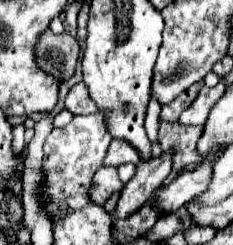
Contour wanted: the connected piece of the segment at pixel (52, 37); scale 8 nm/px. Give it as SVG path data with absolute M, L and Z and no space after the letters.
M45 30L35 44L37 64L45 70L45 74L55 76L57 80L59 80L59 54L63 58L61 78L69 80L75 72L75 62L79 58L79 52L81 52L81 46L69 32L53 34L51 30Z

